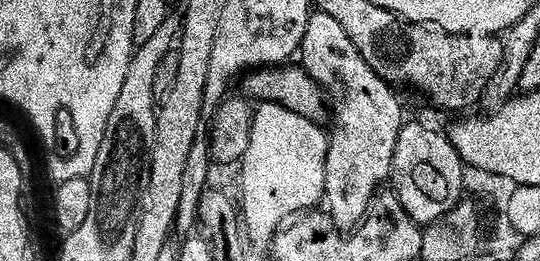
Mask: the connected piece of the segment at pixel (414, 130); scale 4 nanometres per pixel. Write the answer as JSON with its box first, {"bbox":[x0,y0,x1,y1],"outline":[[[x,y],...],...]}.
{"bbox":[392,121,466,226],"outline":[[[408,121],[401,129],[396,144],[392,183],[397,183],[398,202],[416,224],[428,226],[455,210],[466,195],[463,186],[465,164],[450,142],[448,135],[439,133],[419,122]]]}

